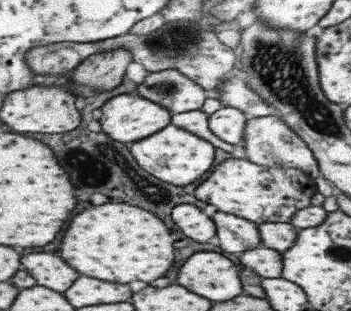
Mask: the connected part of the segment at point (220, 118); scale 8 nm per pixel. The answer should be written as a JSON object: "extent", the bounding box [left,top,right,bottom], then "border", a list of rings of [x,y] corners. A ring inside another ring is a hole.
{"extent":[209,106,250,144],"border":[[[224,106],[210,114],[209,126],[216,135],[229,144],[243,142],[247,120],[250,118],[239,108]]]}

